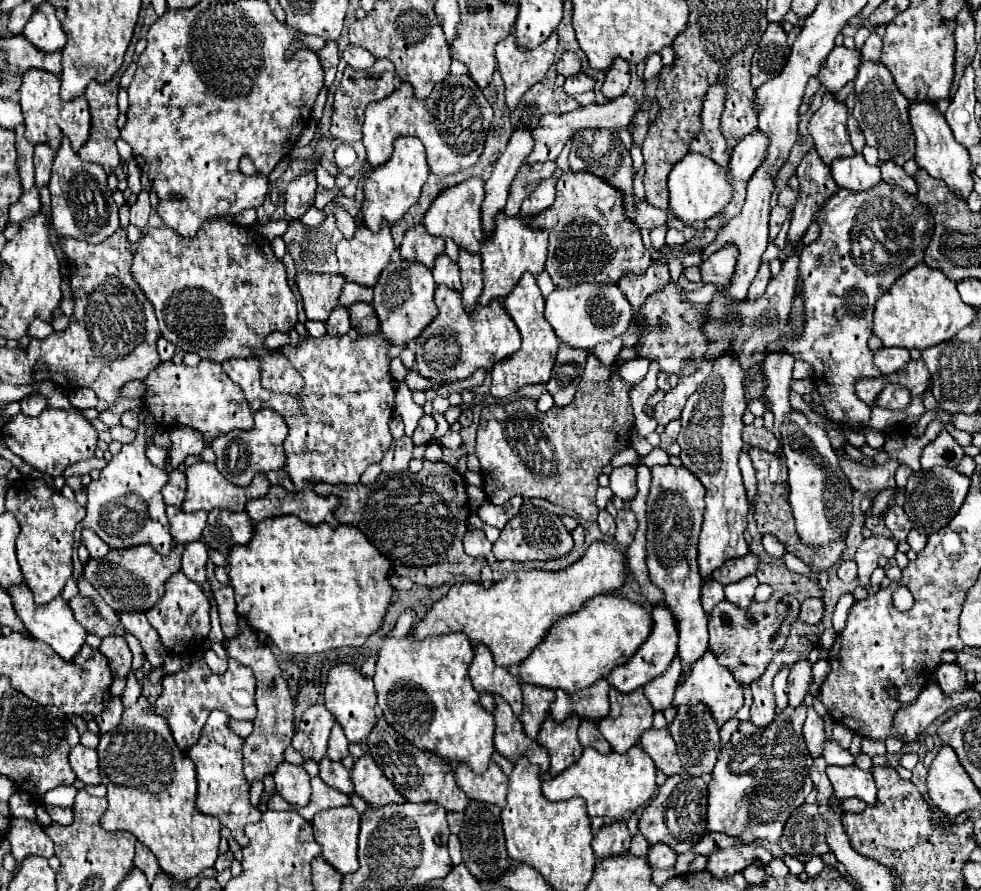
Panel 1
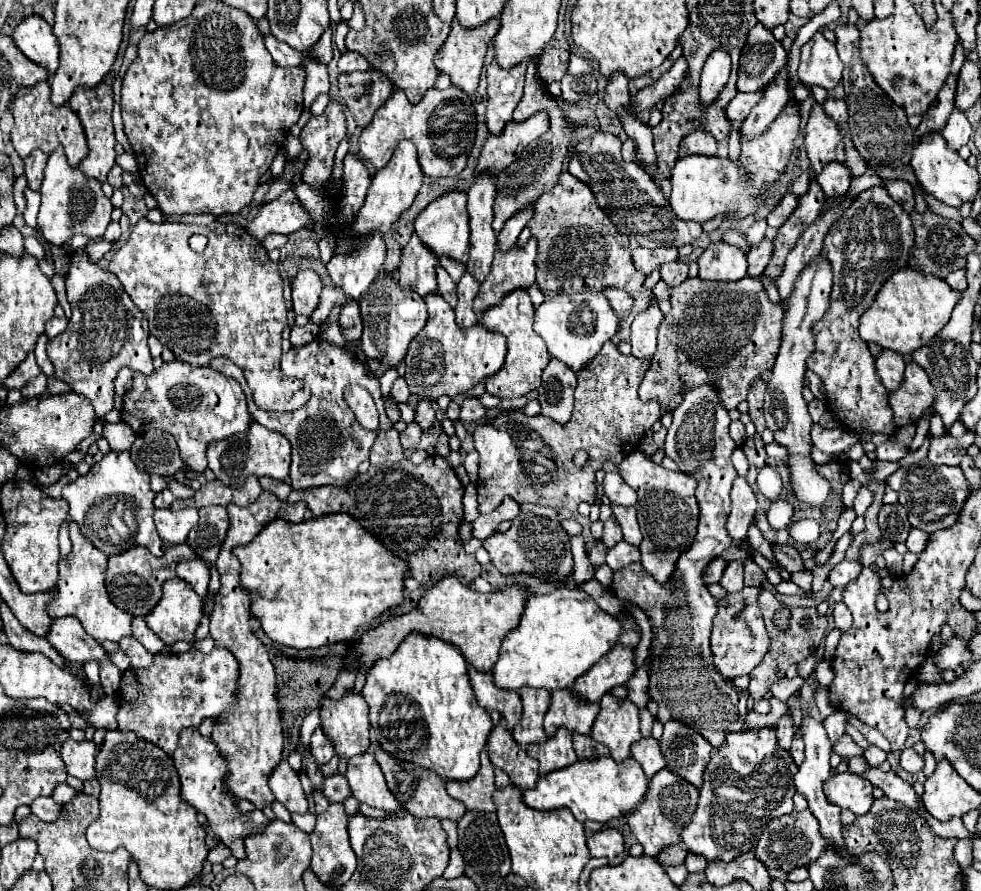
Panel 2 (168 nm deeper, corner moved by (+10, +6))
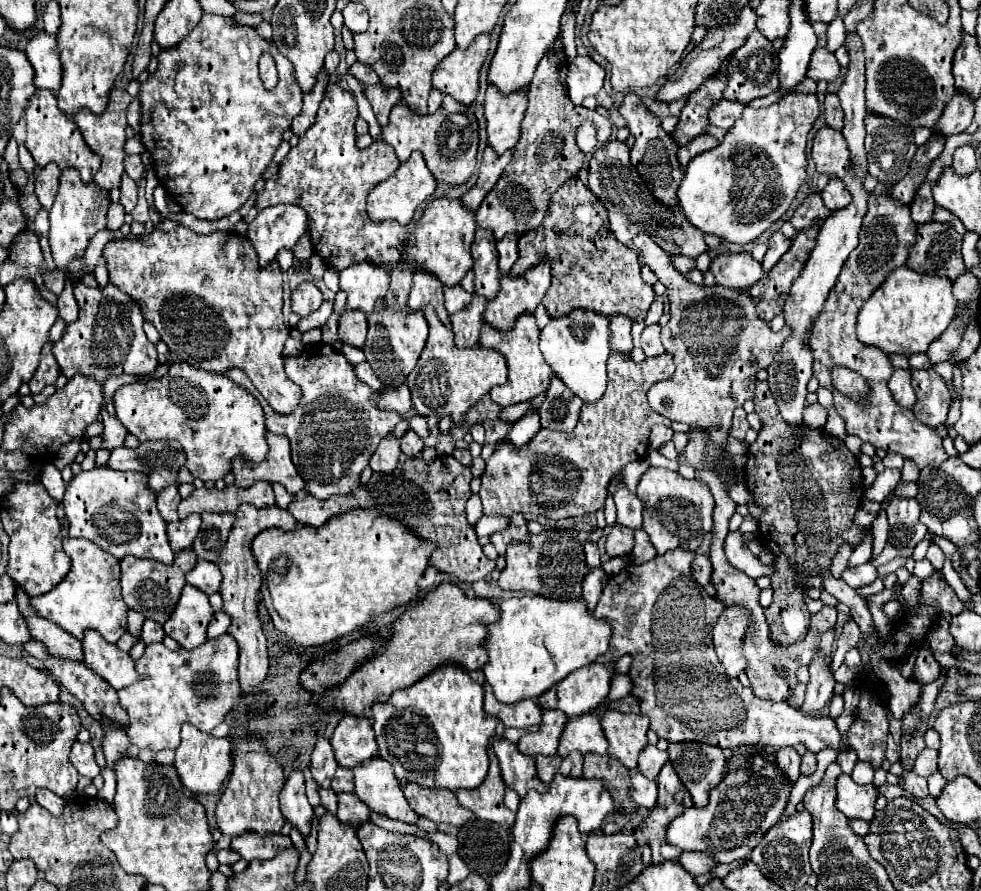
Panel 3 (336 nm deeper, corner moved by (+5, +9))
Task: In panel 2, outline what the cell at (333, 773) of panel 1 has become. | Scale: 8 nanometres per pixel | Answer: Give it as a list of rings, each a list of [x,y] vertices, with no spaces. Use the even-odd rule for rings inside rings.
[[[339,773],[333,775],[333,777],[325,777],[323,795],[327,797],[329,803],[343,803],[351,795],[347,779],[343,775],[339,775]]]

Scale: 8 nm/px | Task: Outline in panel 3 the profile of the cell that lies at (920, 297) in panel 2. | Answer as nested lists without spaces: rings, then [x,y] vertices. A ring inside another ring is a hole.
[[[902,266],[900,270],[892,270],[884,284],[864,302],[860,314],[858,314],[858,338],[868,344],[868,346],[878,346],[886,354],[916,354],[916,352],[926,352],[932,340],[940,338],[940,334],[948,328],[956,314],[958,300],[952,294],[952,280],[944,276],[928,276],[928,274],[918,274],[910,270],[908,266]]]

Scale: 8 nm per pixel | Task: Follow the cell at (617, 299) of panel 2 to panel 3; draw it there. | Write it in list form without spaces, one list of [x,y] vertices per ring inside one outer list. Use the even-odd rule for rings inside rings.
[[[614,314],[610,318],[610,326],[612,326],[612,346],[610,348],[630,354],[632,352],[632,336],[630,336],[632,318],[628,318],[626,314]]]

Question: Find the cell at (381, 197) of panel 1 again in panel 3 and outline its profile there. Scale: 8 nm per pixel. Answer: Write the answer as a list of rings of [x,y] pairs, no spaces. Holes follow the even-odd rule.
[[[416,150],[406,162],[402,162],[398,166],[398,170],[386,178],[384,182],[380,182],[370,194],[368,194],[368,216],[374,220],[374,222],[386,222],[386,220],[394,220],[402,226],[406,226],[412,216],[414,216],[414,210],[434,192],[436,188],[436,180],[432,178],[432,174],[428,174],[428,168],[426,168],[426,162],[422,158],[422,154]]]

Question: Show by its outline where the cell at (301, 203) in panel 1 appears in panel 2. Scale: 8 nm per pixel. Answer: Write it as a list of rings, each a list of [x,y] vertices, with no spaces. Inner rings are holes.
[[[287,189],[281,197],[277,197],[271,203],[265,203],[259,207],[257,217],[247,223],[247,231],[257,239],[263,241],[269,233],[295,233],[303,227],[311,227],[313,219],[303,209],[301,201],[293,193],[293,189]]]

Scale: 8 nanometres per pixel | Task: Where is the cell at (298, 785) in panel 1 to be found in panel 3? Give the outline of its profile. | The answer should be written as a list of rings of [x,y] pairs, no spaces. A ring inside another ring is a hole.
[[[292,770],[280,790],[280,806],[284,818],[296,826],[304,836],[310,832],[310,822],[314,808],[310,806],[304,792],[304,776],[300,770]]]

